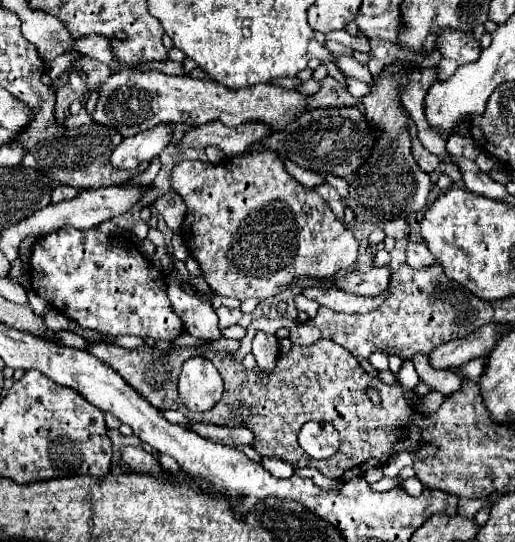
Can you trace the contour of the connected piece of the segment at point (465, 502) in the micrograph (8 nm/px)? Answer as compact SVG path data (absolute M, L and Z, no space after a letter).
M460 499L460 503L458 503L458 513L464 515L464 517L474 517L476 511L482 509L482 507L488 505L488 503L490 503L490 499L484 499L484 501L480 501L480 499Z

